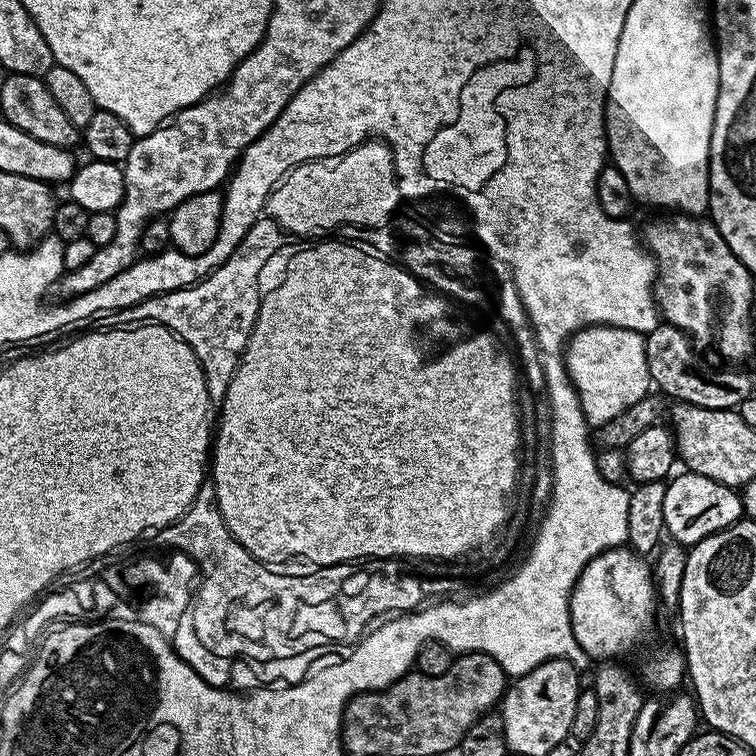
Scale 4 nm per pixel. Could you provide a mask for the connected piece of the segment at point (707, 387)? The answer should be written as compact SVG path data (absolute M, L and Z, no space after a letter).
M667 322L657 323L654 330L645 337L646 365L649 378L665 397L673 396L673 401L682 404L693 404L710 410L739 409L746 398L754 394L752 380L744 372L731 372L731 367L711 368L700 361L701 353L697 351L688 336Z

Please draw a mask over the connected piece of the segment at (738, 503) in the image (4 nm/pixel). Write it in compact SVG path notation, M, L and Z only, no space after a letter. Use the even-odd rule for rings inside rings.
M684 470L681 473L681 476L673 475L667 481L666 502L662 506L664 527L675 543L681 546L697 544L723 528L729 528L744 516L744 502L737 489L697 472Z

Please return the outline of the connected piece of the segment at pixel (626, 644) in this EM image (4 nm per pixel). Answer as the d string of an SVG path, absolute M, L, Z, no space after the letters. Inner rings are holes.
M627 546L611 548L598 554L582 570L578 582L570 598L570 618L574 638L578 646L593 661L612 662L616 656L624 656L631 650L632 644L640 644L644 640L644 632L652 628L658 609L658 589L654 583L654 572L649 561Z

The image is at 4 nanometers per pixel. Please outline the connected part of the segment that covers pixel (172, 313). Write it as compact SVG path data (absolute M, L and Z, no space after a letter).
M261 218L246 230L246 238L226 258L224 264L220 264L215 270L209 272L204 279L189 288L179 288L173 292L163 292L161 296L152 296L141 304L135 304L123 309L122 316L128 322L143 322L145 324L160 324L164 328L170 328L180 339L185 340L191 346L192 352L200 360L204 367L204 377L208 379L208 399L212 402L219 402L224 399L226 390L230 386L232 376L240 365L240 356L244 353L246 342L252 333L254 326L253 313L256 311L256 287L262 282L260 271L271 262L276 256L276 251L284 244L286 233L280 225L267 218Z

